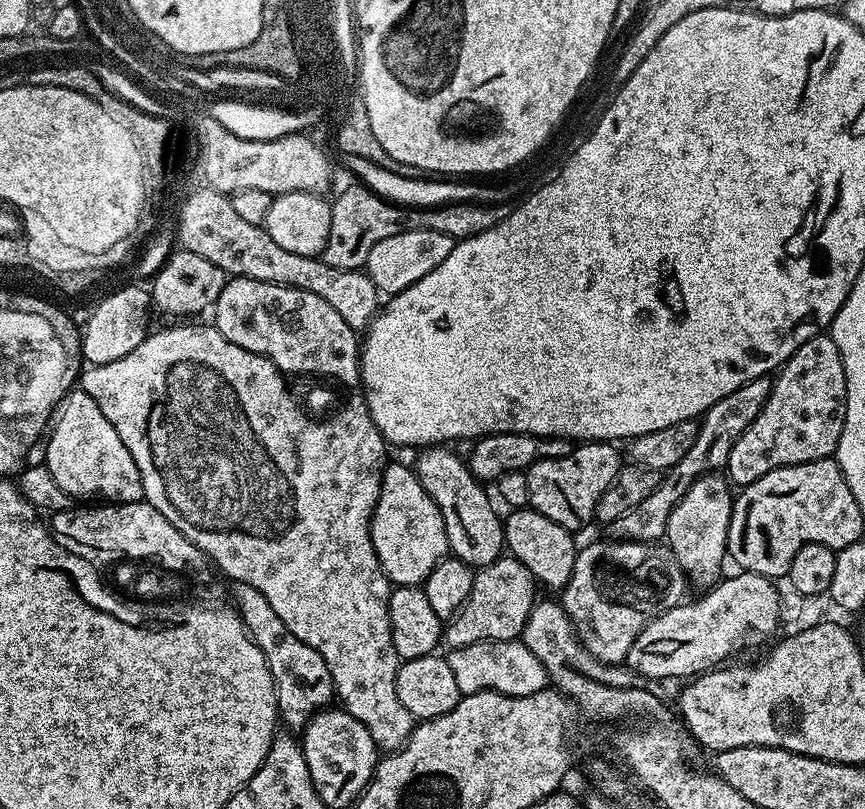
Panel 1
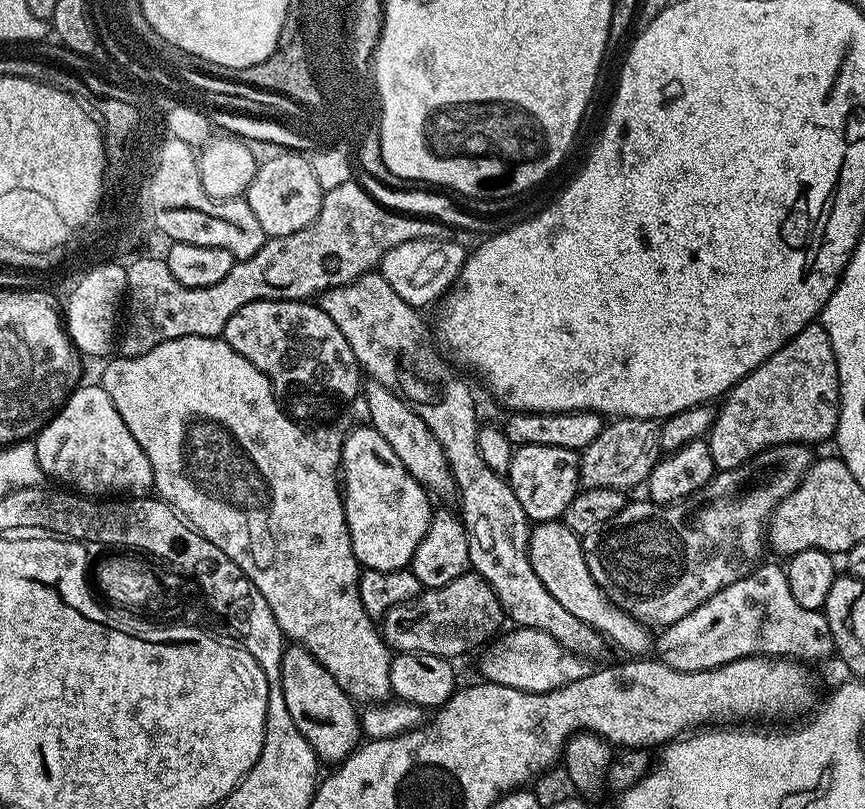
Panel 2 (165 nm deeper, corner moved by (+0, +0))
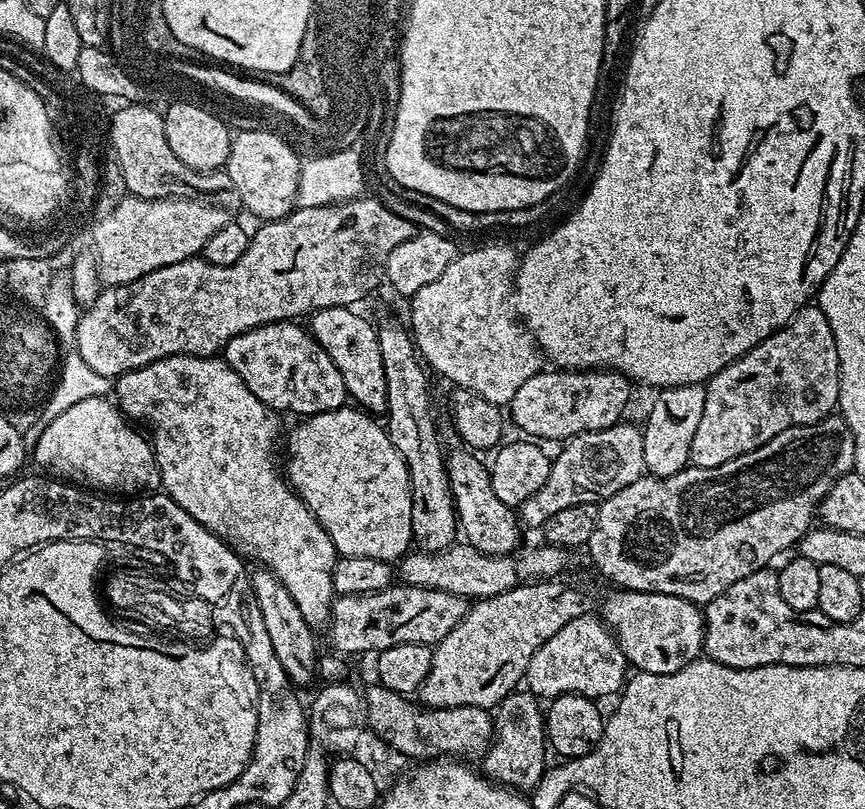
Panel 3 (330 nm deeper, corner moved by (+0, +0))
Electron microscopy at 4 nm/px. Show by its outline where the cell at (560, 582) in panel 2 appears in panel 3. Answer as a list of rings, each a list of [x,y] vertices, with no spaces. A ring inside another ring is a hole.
[[[616,590],[613,593],[605,598],[598,612],[635,671],[669,676],[703,653],[704,613],[701,605],[657,592]]]

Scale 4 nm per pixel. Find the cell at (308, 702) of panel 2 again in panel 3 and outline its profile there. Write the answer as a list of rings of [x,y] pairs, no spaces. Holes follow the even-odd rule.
[[[256,570],[251,573],[252,593],[256,596],[258,610],[262,610],[262,622],[266,622],[266,634],[270,634],[270,642],[274,645],[274,654],[278,654],[278,662],[282,662],[282,670],[286,670],[289,681],[293,685],[308,684],[317,679],[316,650],[317,633],[302,618],[302,610],[298,610],[298,602],[290,598],[286,586],[278,582],[276,575],[267,570]]]

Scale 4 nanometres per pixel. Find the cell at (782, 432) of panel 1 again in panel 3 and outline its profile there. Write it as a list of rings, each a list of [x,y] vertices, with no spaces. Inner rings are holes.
[[[805,306],[801,308],[789,324],[782,330],[770,334],[754,350],[739,356],[730,366],[726,366],[706,384],[706,406],[702,406],[702,419],[698,422],[698,431],[694,433],[694,442],[690,442],[690,461],[697,468],[717,468],[722,462],[730,462],[734,458],[742,458],[742,454],[750,454],[750,450],[758,450],[758,446],[766,446],[770,438],[782,434],[782,430],[790,430],[794,426],[813,424],[822,418],[833,415],[834,409],[840,403],[840,363],[838,362],[838,346],[834,342],[834,330],[830,330],[830,322],[826,322],[826,314],[822,314],[819,306]]]

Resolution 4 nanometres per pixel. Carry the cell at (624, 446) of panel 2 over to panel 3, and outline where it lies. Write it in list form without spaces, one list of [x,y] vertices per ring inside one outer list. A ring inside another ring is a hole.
[[[621,422],[606,430],[583,432],[563,441],[560,453],[555,453],[550,466],[550,478],[535,494],[530,494],[518,509],[518,519],[525,529],[543,529],[553,514],[558,514],[570,506],[591,504],[594,498],[618,494],[622,486],[630,486],[646,469],[642,458],[643,431],[629,422]]]

